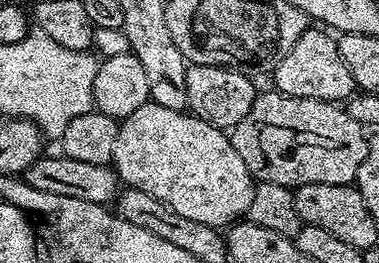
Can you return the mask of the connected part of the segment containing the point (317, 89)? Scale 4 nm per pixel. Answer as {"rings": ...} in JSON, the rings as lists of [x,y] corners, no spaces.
{"rings":[[[325,28],[305,30],[303,36],[295,40],[295,48],[291,48],[291,52],[287,52],[287,56],[273,67],[271,77],[277,85],[274,86],[276,93],[292,98],[318,98],[341,104],[352,98],[357,90],[351,68],[347,68],[347,64],[343,64],[343,56],[339,56],[337,38]]]}

